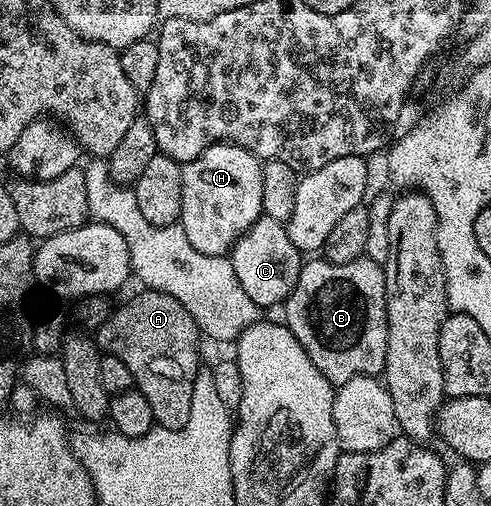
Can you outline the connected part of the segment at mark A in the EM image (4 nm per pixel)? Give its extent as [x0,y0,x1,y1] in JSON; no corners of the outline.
[95,290,199,430]

